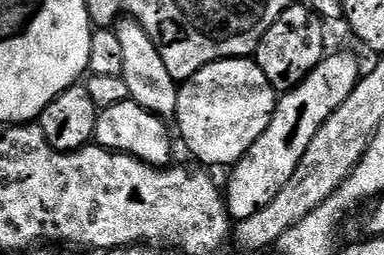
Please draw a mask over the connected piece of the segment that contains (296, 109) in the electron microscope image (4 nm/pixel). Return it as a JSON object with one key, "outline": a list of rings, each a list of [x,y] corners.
{"outline":[[[335,53],[332,57],[330,54],[324,56],[323,60],[319,62],[319,66],[298,87],[290,89],[288,93],[282,94],[278,98],[269,127],[265,127],[265,131],[259,136],[257,143],[253,143],[253,147],[249,147],[249,151],[245,151],[243,158],[230,170],[231,178],[228,179],[227,185],[225,181],[227,212],[231,214],[232,222],[249,219],[249,215],[257,215],[257,211],[261,211],[261,207],[269,207],[269,203],[276,197],[277,191],[281,191],[281,187],[285,187],[285,183],[289,183],[293,170],[297,168],[297,163],[301,163],[301,155],[305,155],[309,143],[313,143],[313,135],[317,135],[317,131],[321,131],[325,119],[329,119],[329,115],[333,111],[337,111],[337,107],[341,107],[341,103],[345,103],[345,99],[349,99],[353,87],[357,87],[360,76],[359,61],[353,54]]]}

